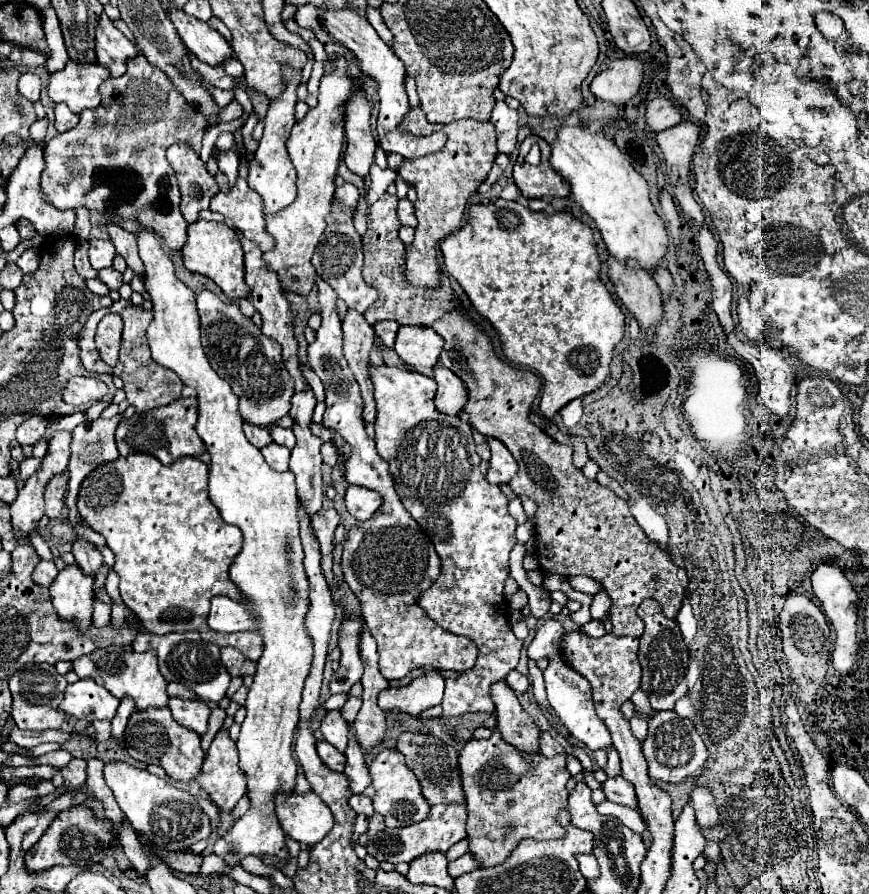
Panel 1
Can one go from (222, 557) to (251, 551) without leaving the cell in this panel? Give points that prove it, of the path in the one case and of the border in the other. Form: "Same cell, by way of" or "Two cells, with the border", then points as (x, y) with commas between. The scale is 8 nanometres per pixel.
Two cells, with the border (221, 517), (226, 524), (240, 528), (244, 537), (242, 549), (229, 569), (232, 582), (238, 586), (243, 594)

